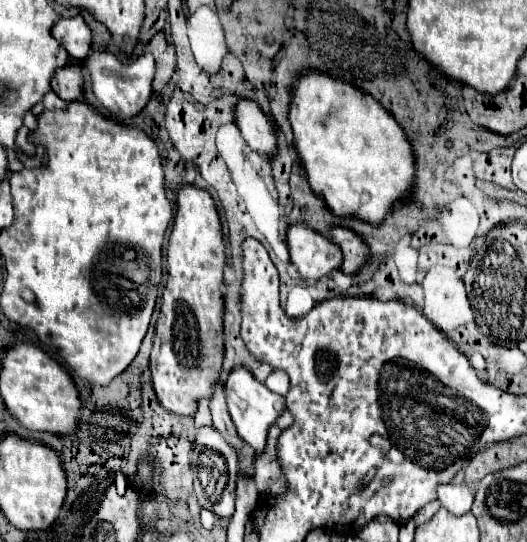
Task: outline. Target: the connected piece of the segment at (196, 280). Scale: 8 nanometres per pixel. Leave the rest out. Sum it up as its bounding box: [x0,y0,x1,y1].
[150,186,226,416]

